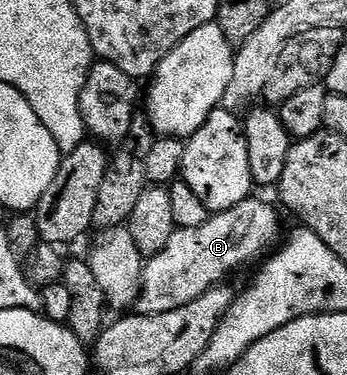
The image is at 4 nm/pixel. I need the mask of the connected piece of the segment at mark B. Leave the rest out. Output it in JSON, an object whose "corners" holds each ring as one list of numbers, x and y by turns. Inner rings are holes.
{"corners":[[258,197,241,201,241,205,228,211,212,214,208,223,197,229,176,229,163,252,146,260,143,290,139,293,137,304,138,314,160,315,181,309,189,305,189,301,197,301,201,293,230,280,227,278,234,271,250,263,258,264,268,253,274,252,280,242,278,239,279,215,265,200]]}

